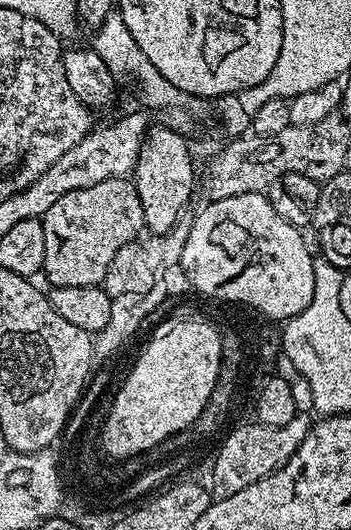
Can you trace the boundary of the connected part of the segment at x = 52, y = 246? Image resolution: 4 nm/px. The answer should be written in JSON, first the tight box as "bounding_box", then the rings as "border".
{"bounding_box":[41,177,146,288],"border":[[[129,177],[100,180],[92,188],[68,192],[41,217],[44,228],[44,264],[42,274],[51,287],[80,288],[97,286],[108,272],[108,264],[124,244],[143,233],[146,221],[140,196]]]}

